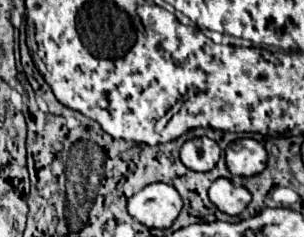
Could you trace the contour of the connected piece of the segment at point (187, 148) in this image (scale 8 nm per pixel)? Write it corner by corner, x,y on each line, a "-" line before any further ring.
202,137
202,139
190,139
182,145
180,151
182,163
198,173
212,171
220,159
220,147
216,141

